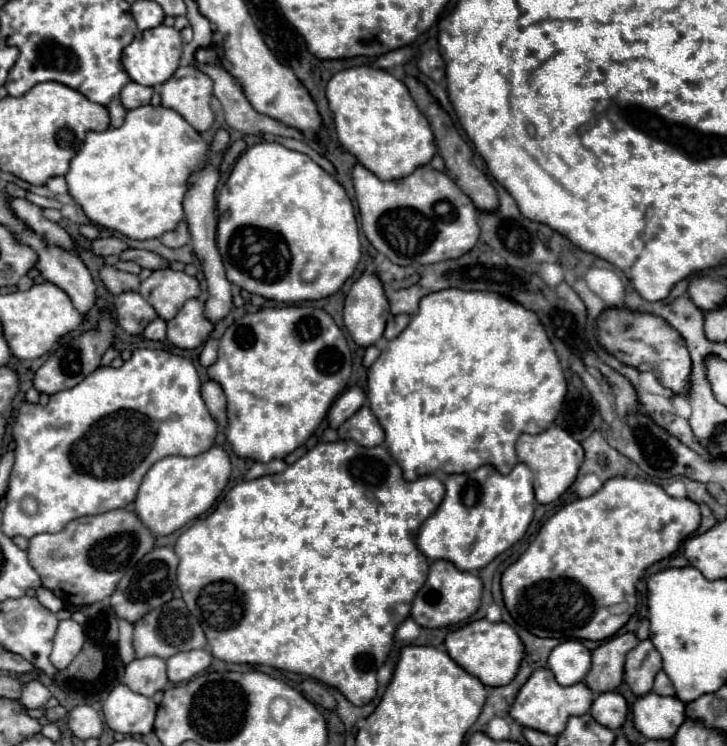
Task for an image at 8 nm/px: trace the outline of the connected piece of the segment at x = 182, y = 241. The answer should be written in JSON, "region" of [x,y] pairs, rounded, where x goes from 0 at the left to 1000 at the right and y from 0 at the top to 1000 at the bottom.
{"region":[[[249,298],[241,308],[230,311],[221,316],[221,324],[232,332],[246,332],[246,330],[254,330],[260,324],[260,308],[257,308],[257,300]]]}

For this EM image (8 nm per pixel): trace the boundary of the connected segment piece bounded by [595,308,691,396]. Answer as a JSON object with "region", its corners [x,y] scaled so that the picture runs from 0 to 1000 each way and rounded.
{"region":[[[838,413],[818,432],[824,442],[824,458],[838,475],[851,480],[882,499],[895,496],[906,512],[928,531],[942,531],[950,523],[950,480],[937,448],[923,440],[912,426],[895,421],[879,421],[862,413]]]}

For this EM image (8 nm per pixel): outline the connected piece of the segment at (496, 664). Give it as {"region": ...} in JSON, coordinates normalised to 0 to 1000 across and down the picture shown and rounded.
{"region":[[[667,828],[645,834],[642,839],[634,839],[629,845],[620,845],[612,853],[609,863],[612,863],[615,877],[637,898],[642,898],[653,909],[659,909],[667,920],[695,920],[697,914],[703,914],[703,909],[711,903],[714,887],[719,882],[719,861],[708,850],[708,845],[695,834],[678,836],[678,834],[670,834]]]}

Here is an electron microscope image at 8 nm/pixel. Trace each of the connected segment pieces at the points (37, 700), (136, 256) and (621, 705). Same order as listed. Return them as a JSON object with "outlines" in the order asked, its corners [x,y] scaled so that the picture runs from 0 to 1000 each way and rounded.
{"outlines":[[[[40,912],[40,914],[34,914],[32,922],[29,922],[29,936],[26,936],[26,941],[29,941],[34,949],[54,949],[54,946],[59,946],[67,936],[70,936],[67,925],[65,925],[54,912]]],[[[172,335],[166,340],[166,349],[183,349],[188,351],[194,359],[205,359],[205,362],[224,362],[232,357],[232,351],[227,346],[221,346],[219,340],[213,338],[205,338],[205,335]]],[[[829,928],[818,936],[813,954],[810,954],[824,971],[851,979],[862,962],[862,941],[849,928]]]]}

